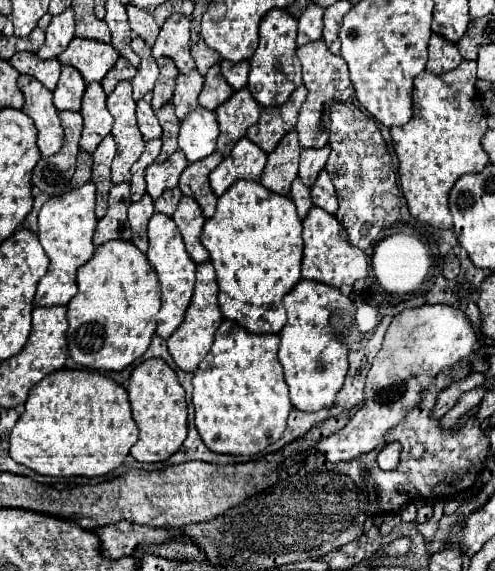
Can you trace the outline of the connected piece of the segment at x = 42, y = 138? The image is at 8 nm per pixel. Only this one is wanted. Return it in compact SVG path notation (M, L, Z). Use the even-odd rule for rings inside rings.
M29 75L19 77L19 89L25 95L23 113L29 115L37 127L37 145L41 155L55 155L63 147L63 127L53 105L53 93Z

